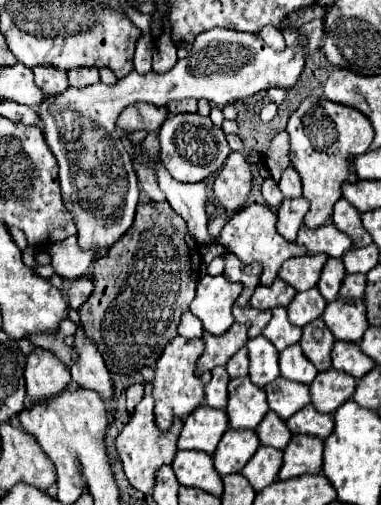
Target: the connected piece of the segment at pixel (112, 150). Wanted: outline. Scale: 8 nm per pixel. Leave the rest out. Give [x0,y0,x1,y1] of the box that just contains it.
[36,29,304,251]

